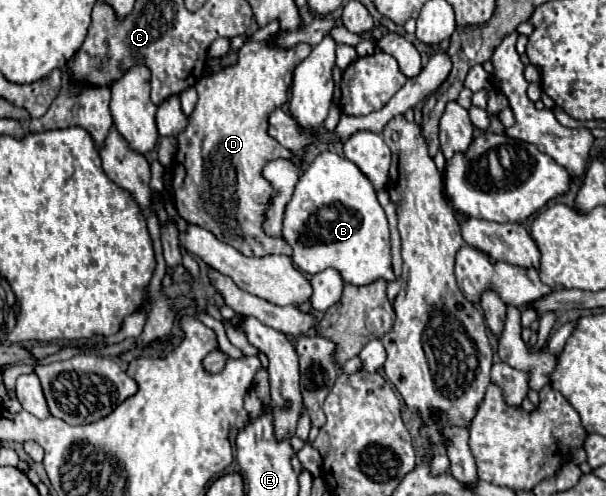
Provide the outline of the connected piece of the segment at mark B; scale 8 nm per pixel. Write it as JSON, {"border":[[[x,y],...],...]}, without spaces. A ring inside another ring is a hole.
{"border":[[[322,151],[300,175],[294,195],[284,211],[284,239],[292,247],[294,265],[306,273],[314,275],[328,267],[340,271],[342,279],[354,285],[368,285],[374,279],[382,277],[386,281],[394,279],[392,257],[390,257],[390,229],[384,209],[376,199],[376,191],[370,179],[346,157],[340,157],[332,151]]]}

